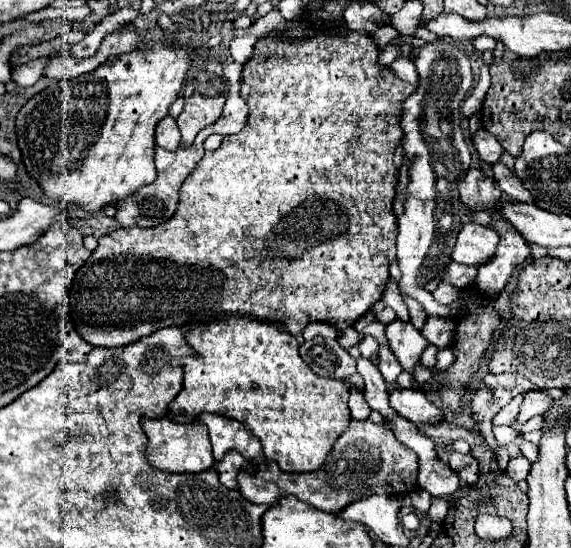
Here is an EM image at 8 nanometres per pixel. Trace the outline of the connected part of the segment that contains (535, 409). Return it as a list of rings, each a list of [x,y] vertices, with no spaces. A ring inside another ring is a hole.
[[[536,390],[536,392],[528,392],[522,406],[520,406],[520,414],[518,414],[518,424],[526,424],[532,416],[540,416],[544,414],[552,404],[552,398],[542,392],[542,390]]]

